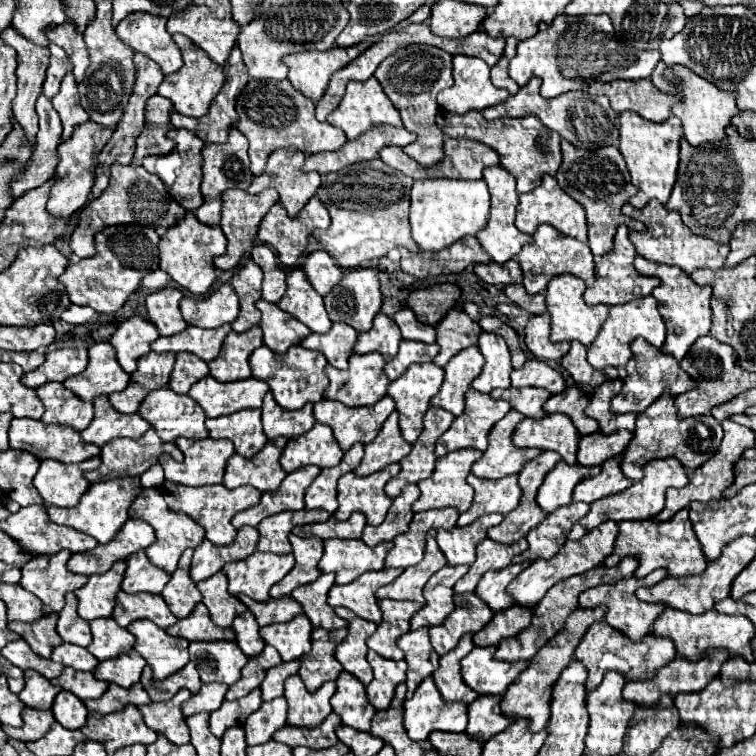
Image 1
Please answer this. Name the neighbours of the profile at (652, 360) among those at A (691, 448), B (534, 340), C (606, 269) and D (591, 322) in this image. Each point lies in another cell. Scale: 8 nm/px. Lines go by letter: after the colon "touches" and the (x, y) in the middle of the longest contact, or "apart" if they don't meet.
A: touches (656, 400)
B: apart
C: apart
D: apart

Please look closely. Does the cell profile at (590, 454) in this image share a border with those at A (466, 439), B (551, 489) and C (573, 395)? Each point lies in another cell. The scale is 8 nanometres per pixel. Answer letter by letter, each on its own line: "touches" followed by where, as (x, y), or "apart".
A: apart
B: touches (587, 466)
C: touches (588, 434)

